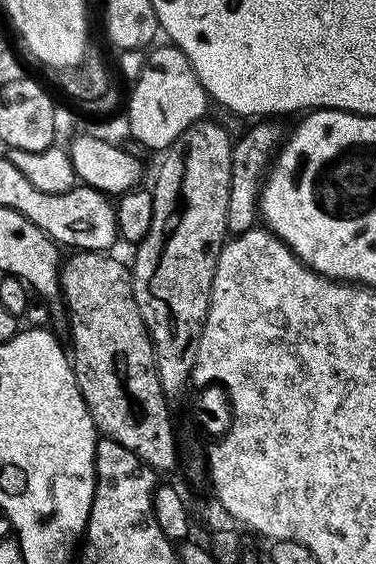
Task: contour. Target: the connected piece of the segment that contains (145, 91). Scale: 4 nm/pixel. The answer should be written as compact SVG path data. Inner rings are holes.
M171 44L163 45L157 45L151 51L153 54L149 53L145 57L140 77L135 79L133 85L136 87L132 90L132 99L128 102L128 126L132 129L131 137L152 152L153 150L157 150L157 152L167 150L172 143L178 140L178 136L182 136L182 132L186 132L186 128L201 121L207 115L204 113L207 112L208 106L210 107L209 96L204 91L204 85L198 80L190 60L186 60L186 56L178 47Z

